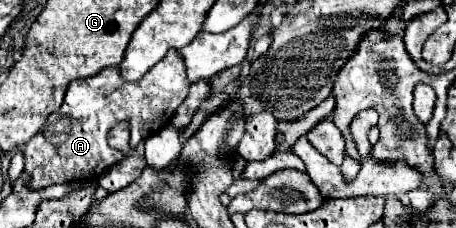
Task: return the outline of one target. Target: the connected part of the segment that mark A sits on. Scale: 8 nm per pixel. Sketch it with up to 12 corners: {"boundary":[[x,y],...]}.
{"boundary":[[177,50],[139,82],[71,82],[23,150],[33,190],[95,180],[185,100]]}

